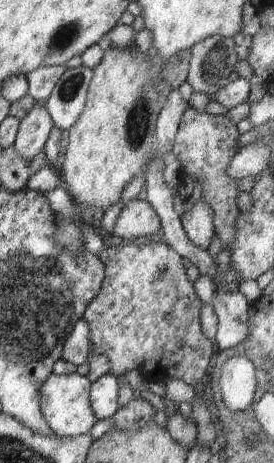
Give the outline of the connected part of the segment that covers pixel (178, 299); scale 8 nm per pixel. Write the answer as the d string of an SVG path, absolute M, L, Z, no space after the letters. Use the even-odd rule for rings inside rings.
M149 239L123 242L117 246L106 245L98 253L98 258L104 263L104 280L101 284L101 289L96 293L95 299L87 304L83 319L87 322L90 338L92 341L92 353L95 356L103 354L107 356L110 361L110 373L119 377L121 374L125 374L132 369L137 369L143 381L163 381L167 385L171 385L173 381L181 380L193 386L195 391L203 389L202 377L209 375L211 364L215 356L213 350L213 342L205 337L200 322L200 313L202 308L201 298L195 293L194 285L187 278L185 274L185 268L183 267L182 257L165 241L152 241Z

